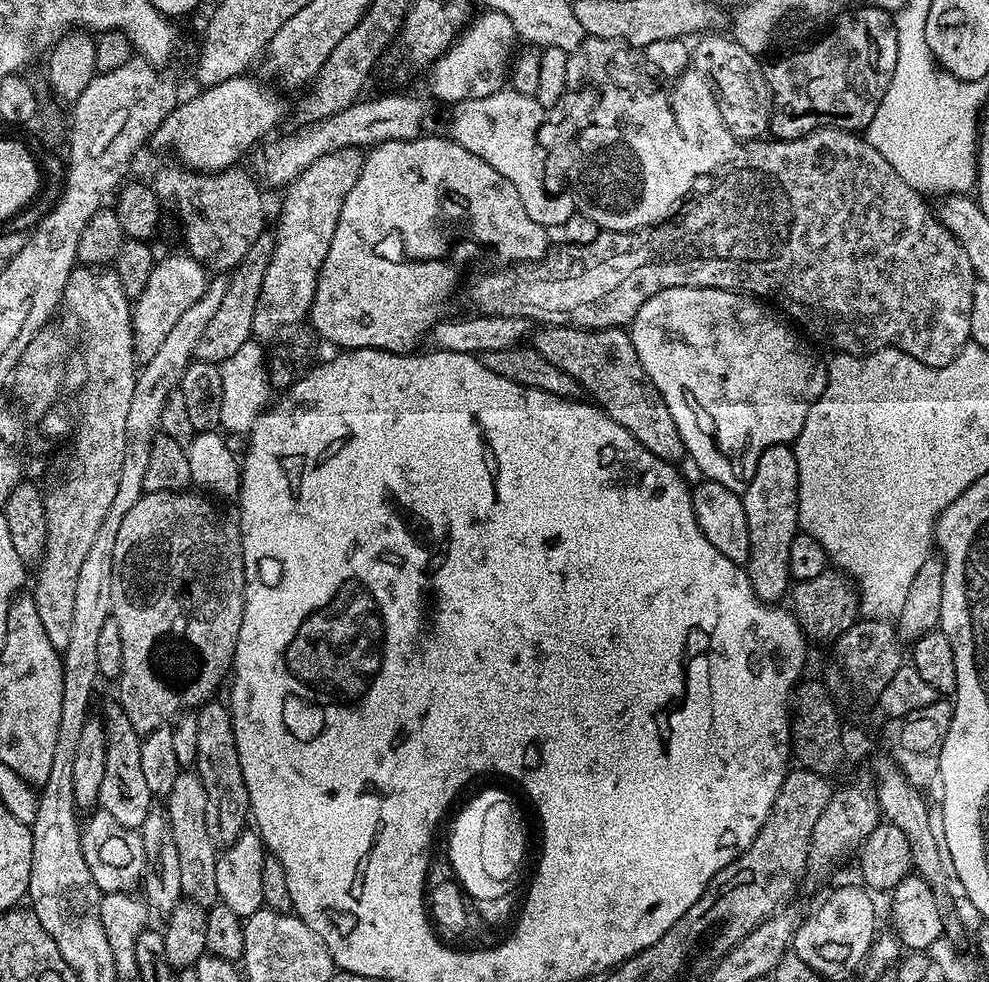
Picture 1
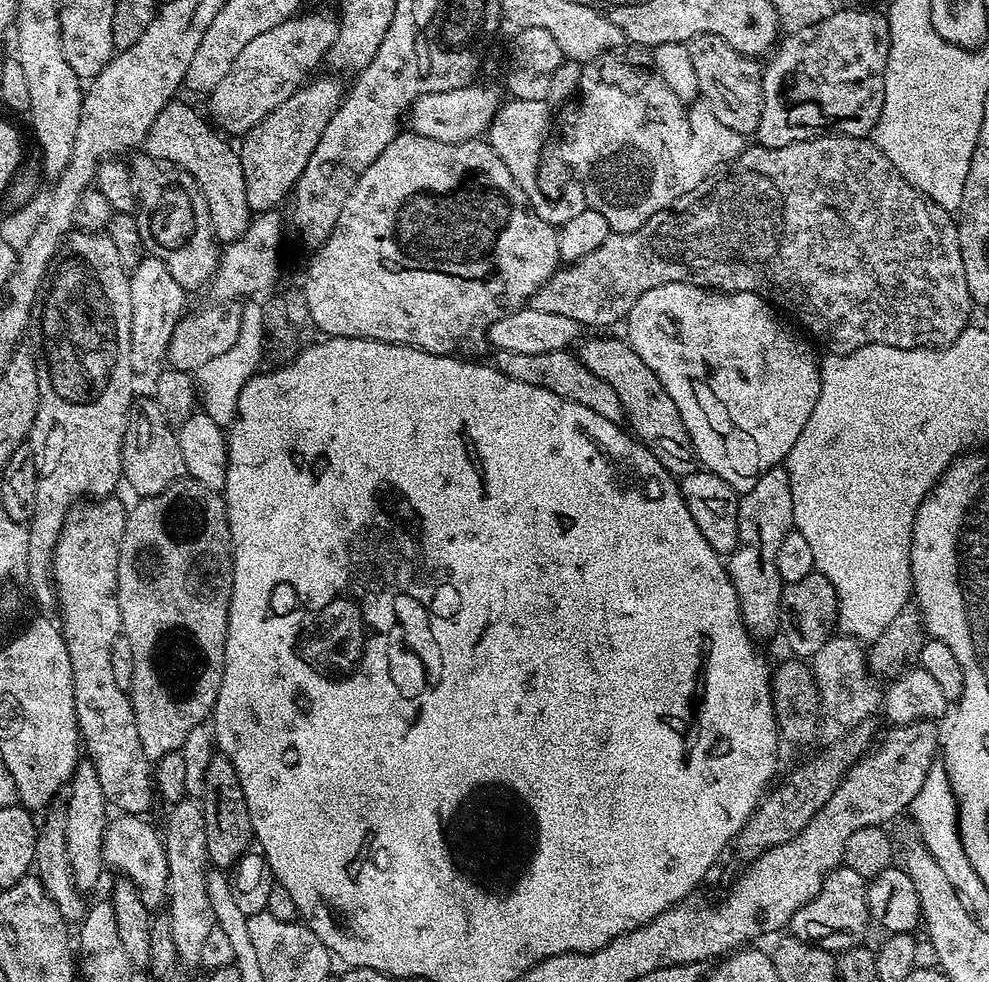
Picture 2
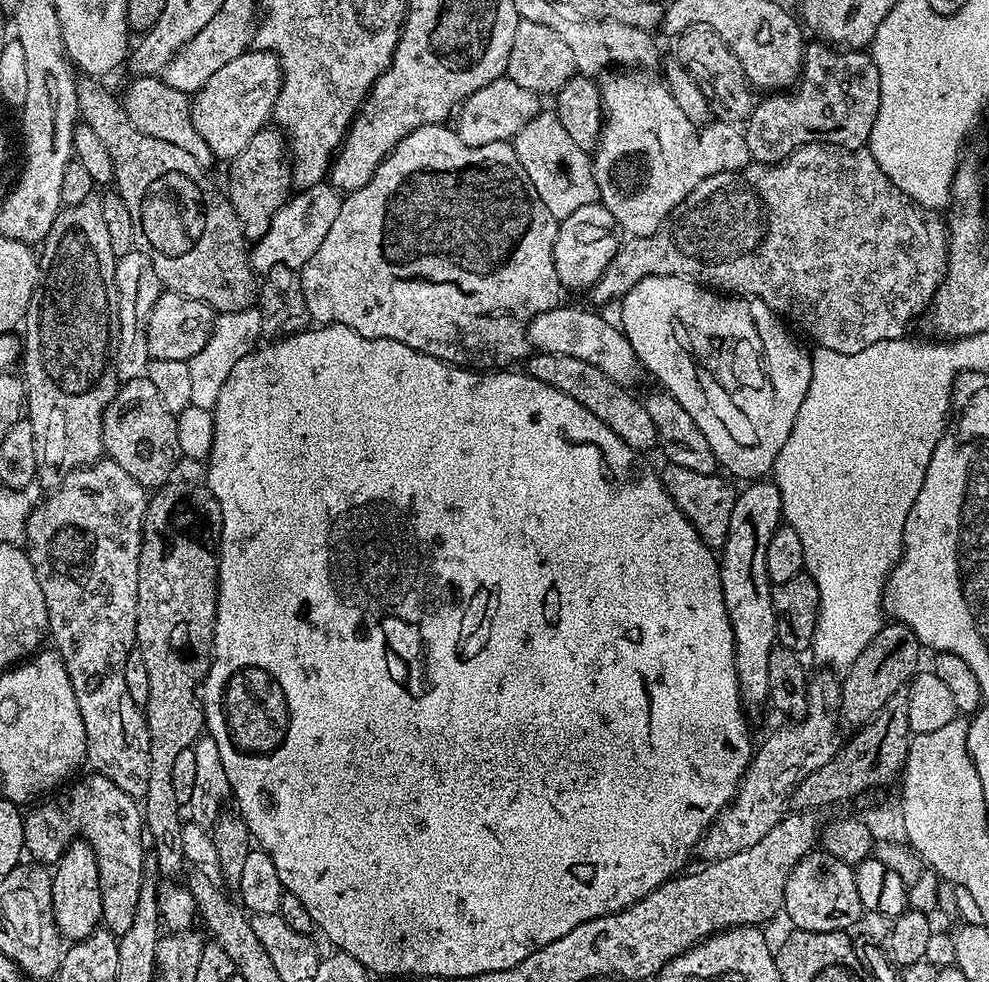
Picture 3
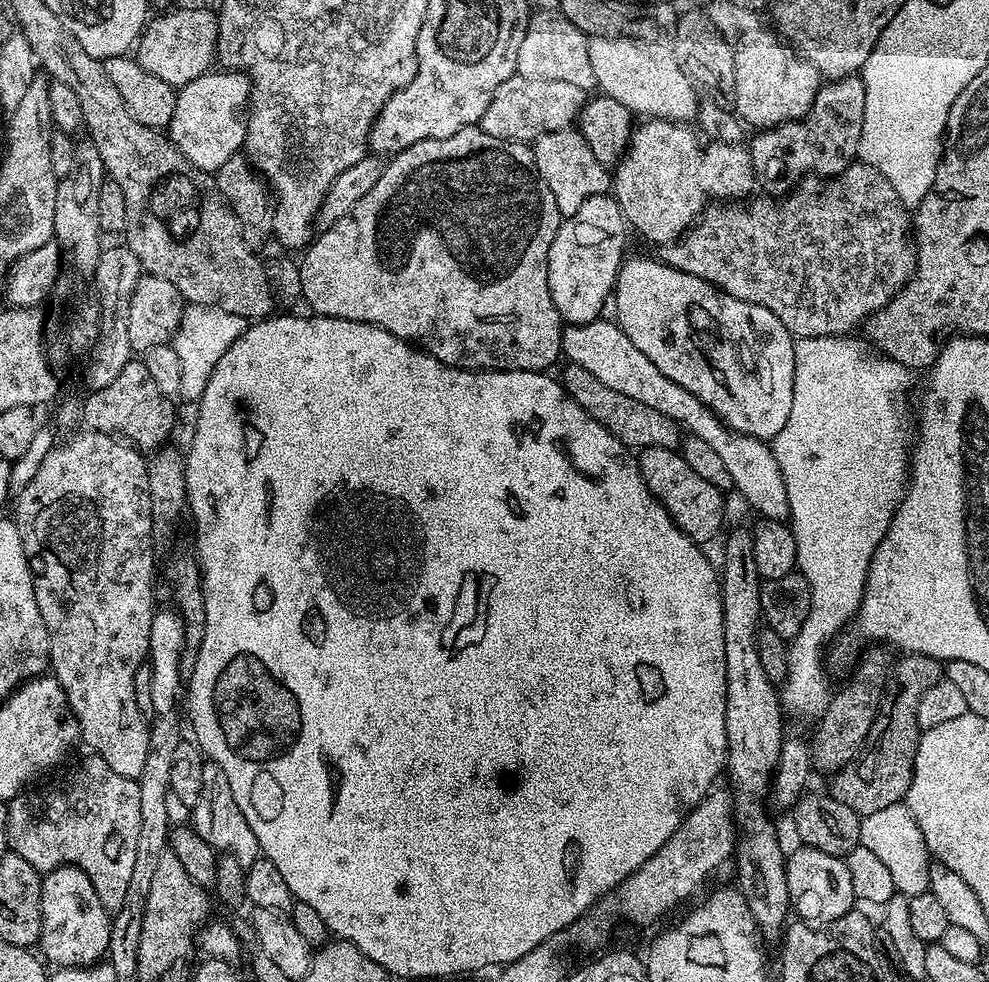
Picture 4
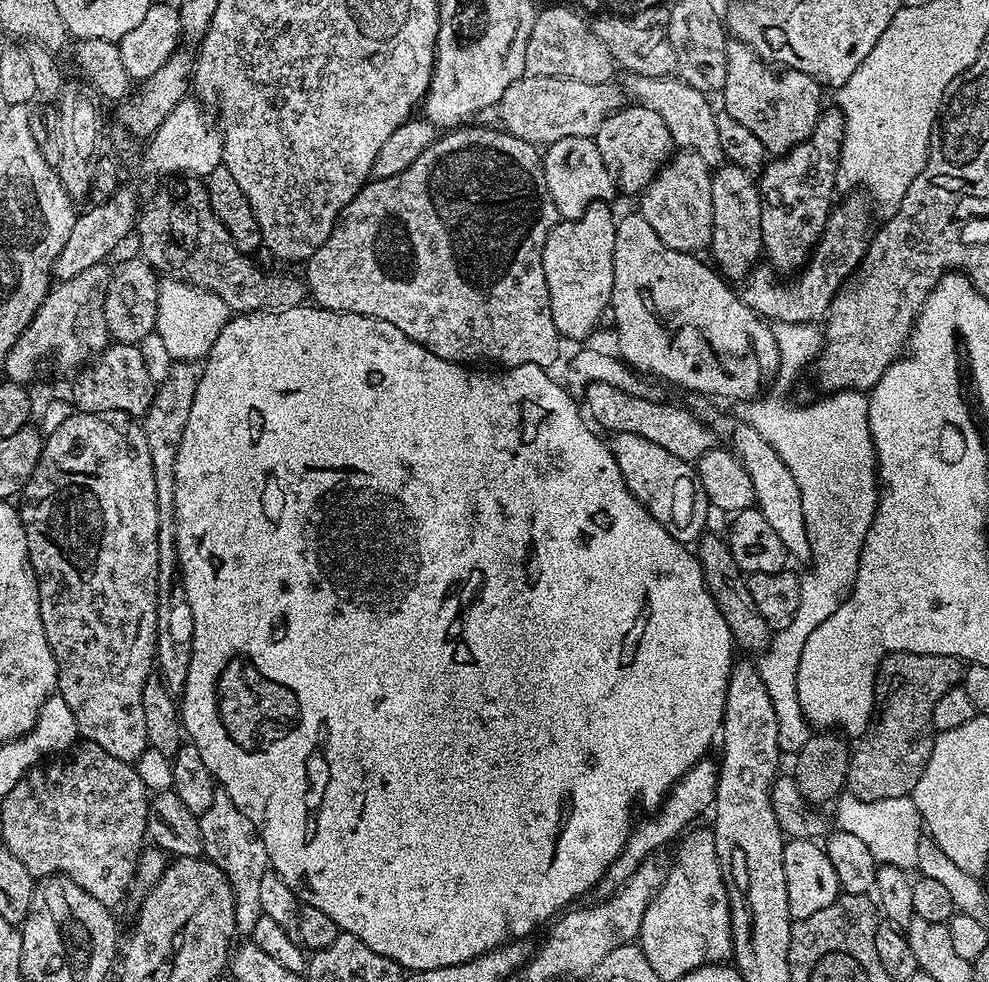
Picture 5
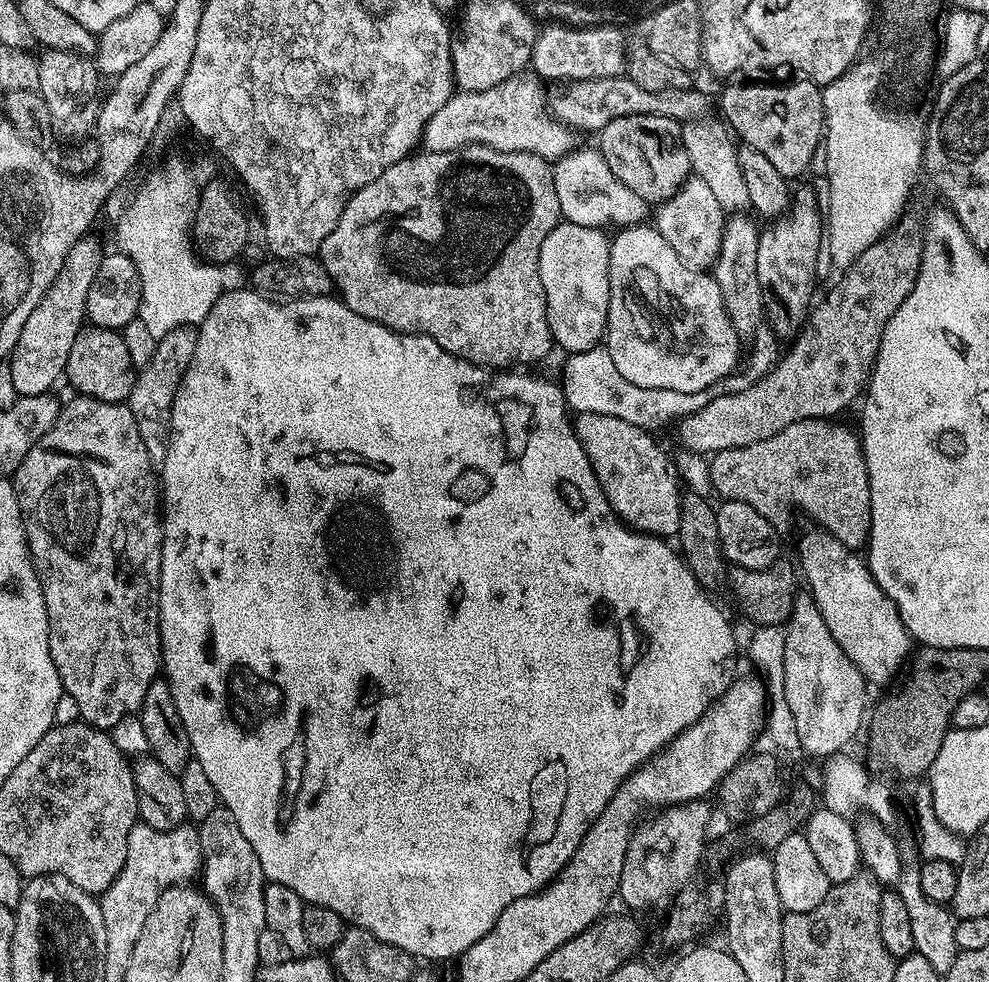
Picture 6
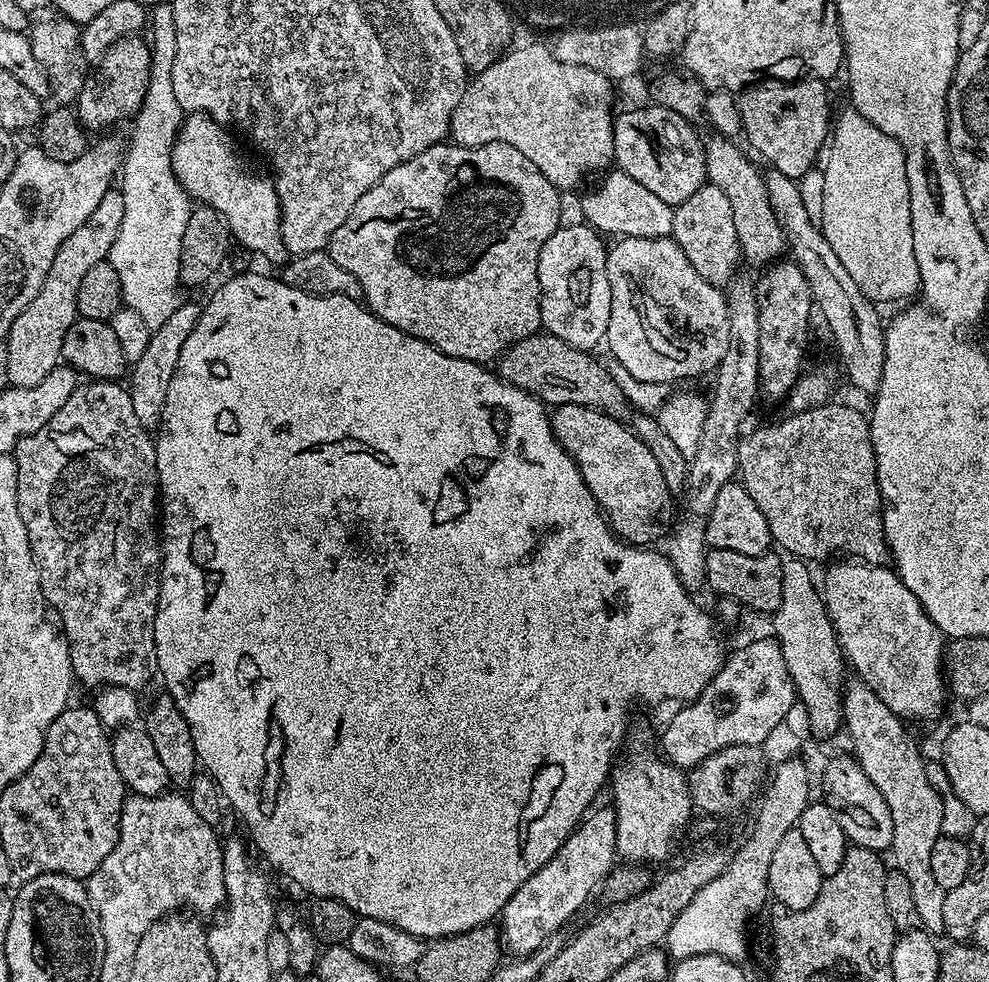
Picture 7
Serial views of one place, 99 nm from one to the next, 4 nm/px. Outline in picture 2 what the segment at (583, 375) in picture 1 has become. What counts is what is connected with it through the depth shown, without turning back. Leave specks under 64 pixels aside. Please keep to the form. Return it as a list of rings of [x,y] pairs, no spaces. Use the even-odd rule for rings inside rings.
[[[608,334],[593,335],[596,336],[593,340],[585,339],[579,345],[581,348],[578,348],[578,355],[581,362],[594,374],[598,374],[598,378],[614,386],[614,394],[618,394],[618,402],[622,402],[627,427],[641,444],[648,447],[650,454],[654,454],[654,458],[662,462],[662,466],[669,474],[679,478],[697,471],[696,451],[682,422],[682,414],[678,414],[678,406],[674,406],[674,398],[666,394],[654,370],[650,370],[650,366],[646,366],[646,362],[638,358],[638,354],[627,339],[615,340],[612,336],[604,335]]]

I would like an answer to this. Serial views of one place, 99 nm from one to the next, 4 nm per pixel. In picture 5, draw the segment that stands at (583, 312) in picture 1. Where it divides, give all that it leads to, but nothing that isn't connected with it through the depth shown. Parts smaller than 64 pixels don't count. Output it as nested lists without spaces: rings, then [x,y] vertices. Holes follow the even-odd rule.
[[[864,194],[845,196],[848,197],[844,201],[841,199],[833,207],[824,232],[820,235],[820,241],[813,248],[807,264],[793,279],[797,280],[793,284],[787,284],[784,281],[787,279],[781,278],[775,268],[757,266],[744,277],[739,285],[738,295],[743,304],[753,308],[765,320],[776,324],[790,322],[791,324],[812,326],[815,325],[815,320],[820,322],[827,317],[832,299],[840,293],[841,288],[848,283],[850,277],[860,267],[868,249],[868,243],[874,235],[873,209],[870,207],[869,197]]]

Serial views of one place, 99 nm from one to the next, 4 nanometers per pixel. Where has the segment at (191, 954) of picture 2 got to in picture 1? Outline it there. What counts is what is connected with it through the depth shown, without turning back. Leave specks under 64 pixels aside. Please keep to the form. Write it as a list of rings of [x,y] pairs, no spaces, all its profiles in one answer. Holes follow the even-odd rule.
[[[181,770],[178,778],[174,778],[174,786],[166,797],[166,811],[170,827],[174,830],[174,843],[178,846],[178,863],[182,870],[181,890],[187,899],[204,910],[211,908],[218,900],[218,886],[214,882],[218,847],[207,830],[206,802],[207,792],[197,773]]]

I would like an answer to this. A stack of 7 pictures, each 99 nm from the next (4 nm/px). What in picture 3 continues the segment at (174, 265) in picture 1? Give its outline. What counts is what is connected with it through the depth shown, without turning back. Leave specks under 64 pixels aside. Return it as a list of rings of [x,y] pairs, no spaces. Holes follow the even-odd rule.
[[[135,250],[117,259],[116,285],[118,286],[118,294],[120,295],[120,326],[118,329],[119,347],[114,352],[114,372],[121,381],[133,380],[134,378],[145,375],[148,371],[150,357],[148,355],[148,333],[145,331],[145,321],[147,321],[148,312],[154,306],[154,302],[160,297],[162,285],[158,274],[154,274],[154,265],[150,262],[150,258],[146,258],[146,254]]]

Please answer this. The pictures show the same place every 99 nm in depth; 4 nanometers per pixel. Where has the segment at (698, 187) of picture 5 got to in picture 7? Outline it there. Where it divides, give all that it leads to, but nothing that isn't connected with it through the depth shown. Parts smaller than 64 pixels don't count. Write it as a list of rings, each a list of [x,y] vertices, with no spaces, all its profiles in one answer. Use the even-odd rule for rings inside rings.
[[[705,183],[686,202],[675,205],[672,214],[671,239],[686,254],[690,266],[706,278],[715,288],[724,290],[732,283],[737,275],[736,267],[742,264],[742,253],[738,242],[738,230],[734,230],[734,214],[730,211],[730,202],[726,194],[718,190],[718,186]]]

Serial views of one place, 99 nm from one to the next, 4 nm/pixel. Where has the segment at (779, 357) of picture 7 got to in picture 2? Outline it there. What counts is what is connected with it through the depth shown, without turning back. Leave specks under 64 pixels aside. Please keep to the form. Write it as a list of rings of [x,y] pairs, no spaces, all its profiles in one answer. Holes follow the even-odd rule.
[[[863,7],[845,10],[841,13],[831,14],[828,18],[815,26],[812,37],[804,44],[805,33],[793,31],[785,35],[779,41],[778,47],[767,57],[768,65],[763,65],[762,71],[762,118],[758,118],[758,130],[754,134],[754,140],[761,148],[777,148],[778,146],[790,146],[799,140],[810,140],[813,136],[835,134],[838,136],[863,136],[867,137],[873,131],[882,114],[882,102],[886,90],[886,62],[888,61],[888,22],[883,15],[876,12],[866,12]]]

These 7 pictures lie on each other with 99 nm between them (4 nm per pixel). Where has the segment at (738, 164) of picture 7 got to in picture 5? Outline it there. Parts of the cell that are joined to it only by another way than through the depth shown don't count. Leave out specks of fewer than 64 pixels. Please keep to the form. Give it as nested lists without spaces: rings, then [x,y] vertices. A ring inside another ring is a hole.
[[[629,75],[627,79],[626,88],[631,99],[633,96],[636,99],[633,101],[639,107],[654,110],[654,114],[658,114],[662,122],[666,122],[666,130],[670,130],[673,145],[677,149],[697,152],[702,162],[710,166],[719,165],[724,160],[722,146],[718,146],[717,109],[712,108],[708,101],[711,99],[705,93],[694,90],[694,86],[679,78]]]

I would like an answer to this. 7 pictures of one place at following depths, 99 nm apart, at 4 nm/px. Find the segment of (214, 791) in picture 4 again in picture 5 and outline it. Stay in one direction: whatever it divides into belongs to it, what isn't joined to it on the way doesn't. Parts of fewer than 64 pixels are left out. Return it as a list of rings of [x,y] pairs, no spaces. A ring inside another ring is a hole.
[[[223,790],[217,791],[214,802],[210,802],[210,810],[206,810],[206,814],[199,818],[204,856],[214,866],[221,868],[233,890],[236,932],[250,934],[254,930],[254,922],[258,922],[262,915],[258,893],[262,878],[270,871],[266,846],[253,828],[250,818],[246,818],[246,814],[234,806]]]

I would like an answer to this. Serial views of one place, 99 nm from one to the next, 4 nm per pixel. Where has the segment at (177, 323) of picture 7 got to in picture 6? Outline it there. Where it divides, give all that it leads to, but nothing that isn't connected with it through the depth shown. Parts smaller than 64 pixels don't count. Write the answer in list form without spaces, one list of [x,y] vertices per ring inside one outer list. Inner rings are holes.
[[[195,327],[179,328],[157,342],[157,352],[149,365],[139,369],[132,392],[128,395],[127,406],[138,422],[138,434],[146,442],[146,450],[154,458],[163,458],[168,452],[168,437],[172,434],[172,407],[180,390],[190,362],[194,362],[196,349]]]

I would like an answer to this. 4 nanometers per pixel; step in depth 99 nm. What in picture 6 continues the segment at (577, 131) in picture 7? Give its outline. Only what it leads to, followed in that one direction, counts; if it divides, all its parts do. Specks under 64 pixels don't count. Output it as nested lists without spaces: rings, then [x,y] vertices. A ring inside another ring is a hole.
[[[525,70],[515,76],[490,86],[490,90],[477,92],[457,91],[426,122],[422,148],[426,152],[454,152],[468,144],[485,144],[503,152],[529,152],[549,162],[577,147],[577,133],[550,115],[546,107],[545,81]]]

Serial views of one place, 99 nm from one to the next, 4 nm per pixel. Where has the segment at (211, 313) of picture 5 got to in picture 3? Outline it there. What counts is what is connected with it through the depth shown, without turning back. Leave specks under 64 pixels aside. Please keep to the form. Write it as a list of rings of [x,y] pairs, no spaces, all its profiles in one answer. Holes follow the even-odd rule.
[[[256,306],[237,312],[226,312],[215,317],[206,346],[202,346],[202,350],[198,350],[198,354],[194,354],[194,358],[187,361],[191,375],[191,404],[209,410],[215,408],[218,394],[222,392],[222,386],[226,386],[226,378],[230,378],[230,370],[234,370],[236,363],[247,352],[257,347],[262,336],[261,326],[262,318],[259,307]]]

